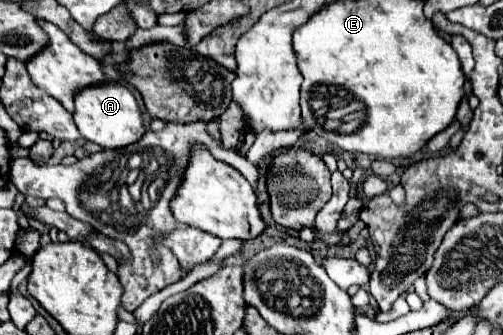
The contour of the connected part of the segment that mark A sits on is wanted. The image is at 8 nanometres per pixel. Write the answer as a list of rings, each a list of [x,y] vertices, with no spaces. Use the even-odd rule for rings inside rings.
[[[104,80],[104,84],[96,86],[86,86],[74,94],[74,122],[86,140],[96,142],[102,148],[128,146],[146,132],[136,98],[124,84],[112,80]]]

